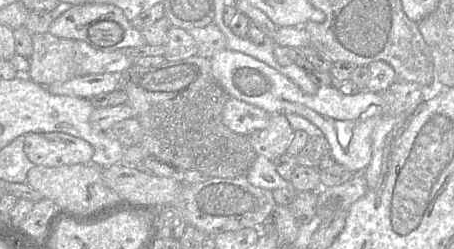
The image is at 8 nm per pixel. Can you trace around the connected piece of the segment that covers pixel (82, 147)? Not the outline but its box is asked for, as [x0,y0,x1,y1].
[24,132,94,167]

